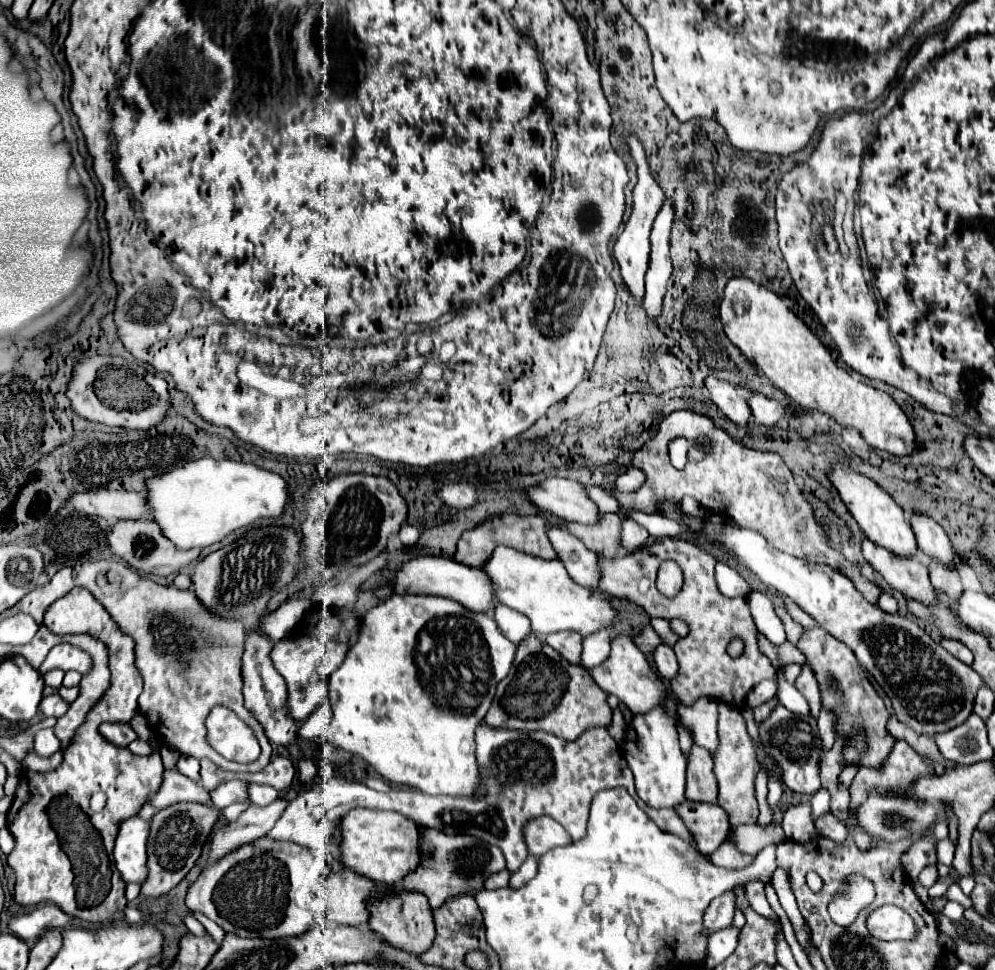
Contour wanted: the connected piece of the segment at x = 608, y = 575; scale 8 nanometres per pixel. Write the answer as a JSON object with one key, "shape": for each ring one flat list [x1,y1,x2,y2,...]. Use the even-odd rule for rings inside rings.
{"shape":[[663,539,617,559,597,555,597,565,601,569,601,591,605,591,607,595,631,599,633,603,641,605,651,617,679,617,689,623,689,635,685,637,685,641,679,641,679,649,683,651,677,653,679,677,671,681,671,691,675,693,675,697,679,697,679,703,691,705,701,697,713,697,717,701,727,701,729,705,741,707,745,703,747,693,759,681,775,677,775,667,759,651,757,627,753,623,745,597,723,597,713,577,713,555,695,545,693,541],[665,559,677,561,685,573,685,585,681,593,673,599,665,597,655,587,657,569],[733,639,743,641,743,655,739,659,731,659,727,653,727,645]]}

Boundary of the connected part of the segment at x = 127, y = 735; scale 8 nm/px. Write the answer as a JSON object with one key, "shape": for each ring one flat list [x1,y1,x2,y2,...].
{"shape":[[101,723,99,733,117,747,127,747,131,741,137,739,127,723]]}

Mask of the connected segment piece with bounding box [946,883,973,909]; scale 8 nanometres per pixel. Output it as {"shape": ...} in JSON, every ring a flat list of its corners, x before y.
{"shape":[[954,883,949,886,946,896,948,900,960,903,965,909,973,908,971,899,962,892,958,883]]}

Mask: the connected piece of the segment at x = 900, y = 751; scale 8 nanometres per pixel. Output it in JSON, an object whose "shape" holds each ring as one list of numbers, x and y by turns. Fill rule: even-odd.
{"shape":[[895,741,887,761,879,769,875,767,859,767,853,783,851,783,851,823,857,825,855,821,855,805,863,801,863,793,875,785,877,789,891,789,891,785,899,785,899,781,907,781,907,777,919,777,919,773,933,775,931,767,927,767,921,759,921,755,911,749,905,741]]}

